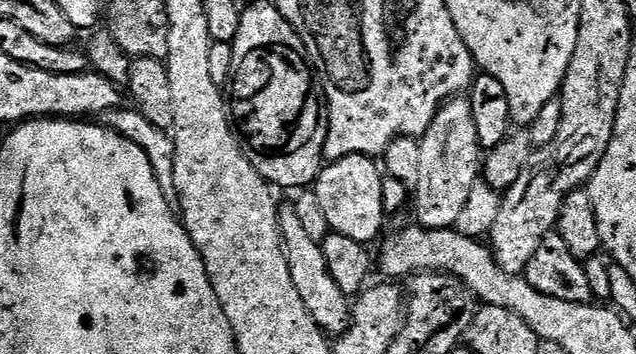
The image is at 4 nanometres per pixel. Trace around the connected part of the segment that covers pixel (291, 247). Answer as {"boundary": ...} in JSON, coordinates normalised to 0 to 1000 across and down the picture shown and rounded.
{"boundary":[[[464,579],[439,585],[440,653],[447,672],[450,734],[454,740],[458,788],[469,836],[475,836],[475,859],[481,859],[484,890],[498,910],[503,929],[516,949],[542,944],[553,912],[553,864],[550,842],[531,814],[525,782],[514,763],[513,723],[508,720],[505,686],[487,678],[475,627],[469,616]]]}

